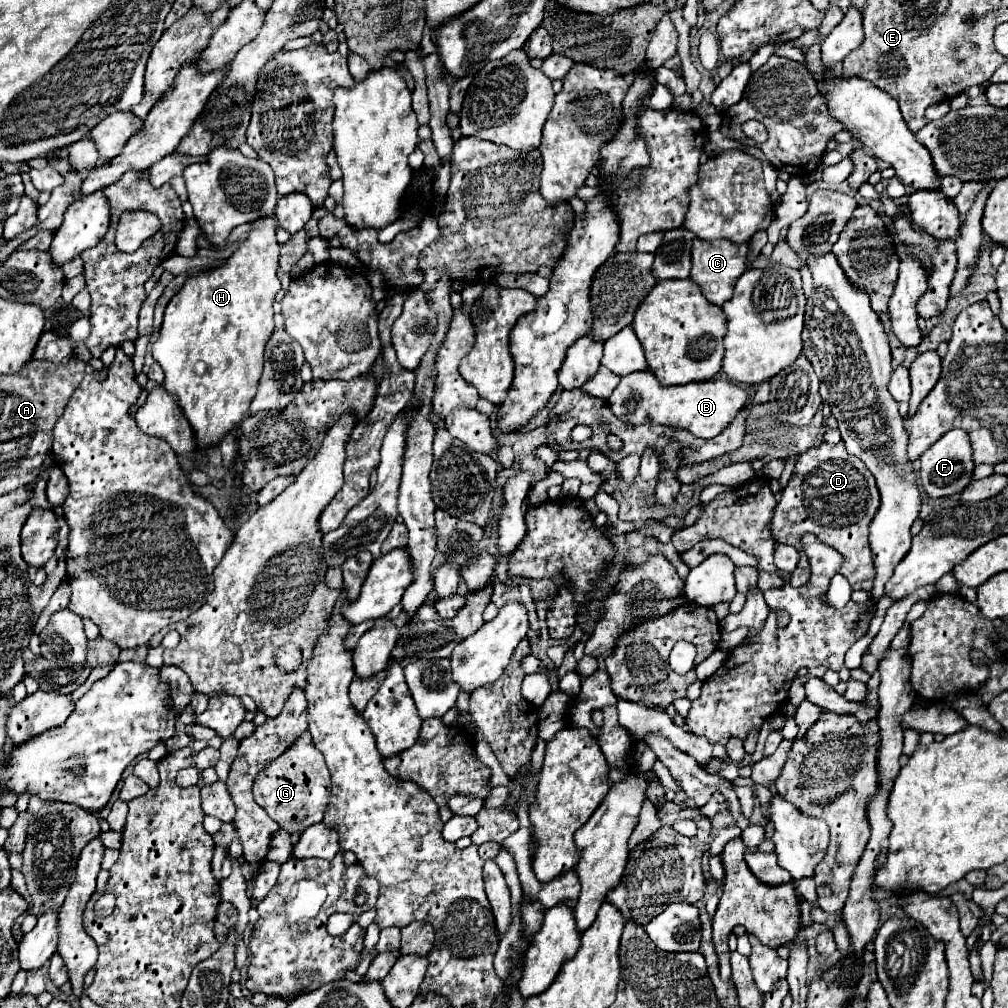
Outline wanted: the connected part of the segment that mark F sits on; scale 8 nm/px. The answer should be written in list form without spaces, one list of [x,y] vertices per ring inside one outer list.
[[[951,429],[921,455],[921,483],[929,497],[949,497],[961,493],[975,471],[971,457],[971,441],[963,429]]]

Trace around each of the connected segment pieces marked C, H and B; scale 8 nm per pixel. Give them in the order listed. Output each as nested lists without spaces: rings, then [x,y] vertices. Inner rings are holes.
[[[695,237],[693,241],[693,251],[691,251],[691,281],[695,281],[701,289],[703,295],[715,303],[715,305],[723,305],[725,301],[729,301],[733,297],[733,287],[737,283],[737,279],[747,271],[747,253],[749,253],[749,245],[735,245],[727,239],[715,239],[715,241],[699,241]]]
[[[275,217],[257,219],[249,231],[249,237],[225,265],[189,277],[165,309],[159,339],[153,345],[153,359],[165,371],[165,389],[179,397],[179,405],[197,437],[197,449],[207,451],[217,447],[221,439],[247,415],[249,405],[257,393],[259,377],[263,371],[265,343],[275,327],[273,301],[281,291],[281,283],[277,279],[279,243],[275,239],[275,229]]]
[[[637,371],[621,377],[621,383],[609,397],[611,411],[621,421],[627,421],[631,425],[659,423],[659,425],[683,427],[695,437],[703,439],[711,439],[719,435],[723,429],[727,429],[727,425],[745,407],[745,401],[747,401],[747,391],[729,381],[705,381],[705,383],[665,387],[657,381],[657,377],[651,371]]]

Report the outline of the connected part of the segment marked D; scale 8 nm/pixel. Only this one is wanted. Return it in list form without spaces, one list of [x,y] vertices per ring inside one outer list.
[[[821,443],[801,453],[795,461],[795,469],[787,489],[781,493],[781,499],[775,507],[771,531],[777,543],[793,545],[801,551],[797,569],[791,573],[791,585],[801,587],[809,579],[809,561],[801,545],[805,533],[813,533],[821,543],[841,549],[843,565],[841,575],[851,583],[853,589],[871,591],[875,579],[873,553],[869,547],[869,525],[879,509],[879,491],[875,477],[869,473],[865,463],[847,453],[843,443],[829,445]]]

